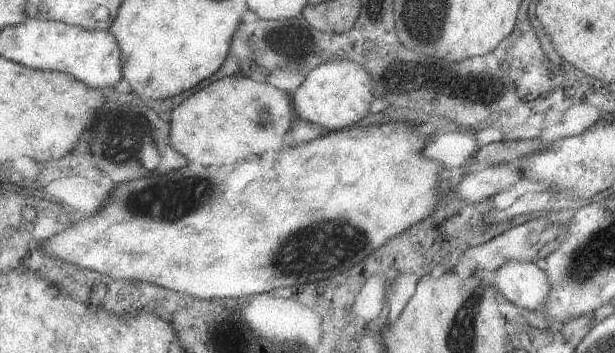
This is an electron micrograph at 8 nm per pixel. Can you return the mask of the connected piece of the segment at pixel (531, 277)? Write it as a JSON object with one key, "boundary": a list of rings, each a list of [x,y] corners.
{"boundary":[[[506,262],[489,278],[511,304],[539,311],[550,293],[550,280],[534,263]]]}

